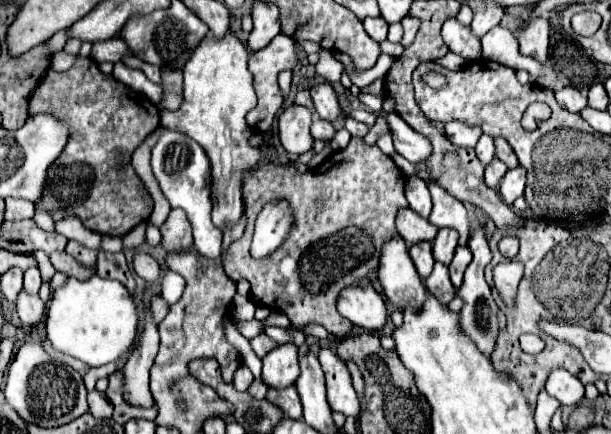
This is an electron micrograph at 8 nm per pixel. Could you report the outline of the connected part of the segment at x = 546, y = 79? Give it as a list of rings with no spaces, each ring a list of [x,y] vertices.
[[[496,26],[492,28],[484,38],[482,38],[482,54],[484,58],[488,60],[494,60],[494,62],[500,62],[504,66],[510,66],[514,70],[528,70],[532,80],[534,78],[542,78],[542,82],[538,82],[540,86],[544,88],[554,88],[554,80],[556,80],[556,74],[550,66],[544,66],[544,64],[538,64],[534,58],[526,58],[518,52],[518,40],[516,36],[502,28],[502,26]]]

